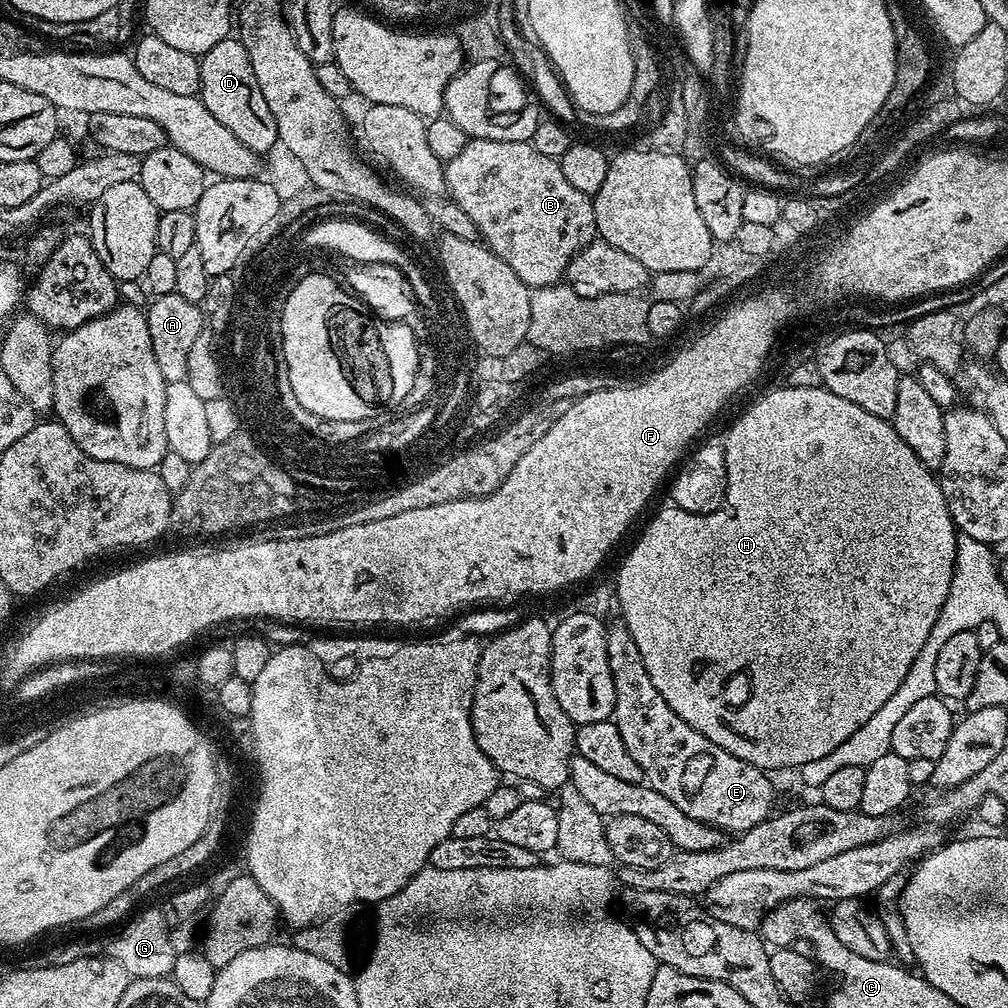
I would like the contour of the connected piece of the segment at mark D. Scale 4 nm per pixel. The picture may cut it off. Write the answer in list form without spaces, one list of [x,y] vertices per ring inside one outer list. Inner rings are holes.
[[[229,38],[218,42],[218,46],[210,46],[210,50],[199,57],[200,73],[200,101],[234,134],[236,138],[246,146],[250,146],[252,152],[257,154],[268,154],[277,147],[280,135],[278,126],[274,122],[274,114],[270,114],[270,106],[266,106],[266,98],[262,98],[262,86],[258,86],[258,78],[254,78],[254,66],[250,66],[250,54],[246,54],[246,46],[238,38]]]

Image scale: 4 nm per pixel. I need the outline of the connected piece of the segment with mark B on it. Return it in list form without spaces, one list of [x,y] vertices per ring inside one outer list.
[[[469,139],[468,145],[458,154],[456,163],[456,193],[451,199],[460,199],[474,226],[478,226],[480,239],[488,249],[506,262],[522,284],[529,289],[550,288],[564,280],[564,271],[592,240],[597,239],[596,215],[593,197],[570,186],[562,174],[559,160],[546,158],[530,142],[494,142]]]

